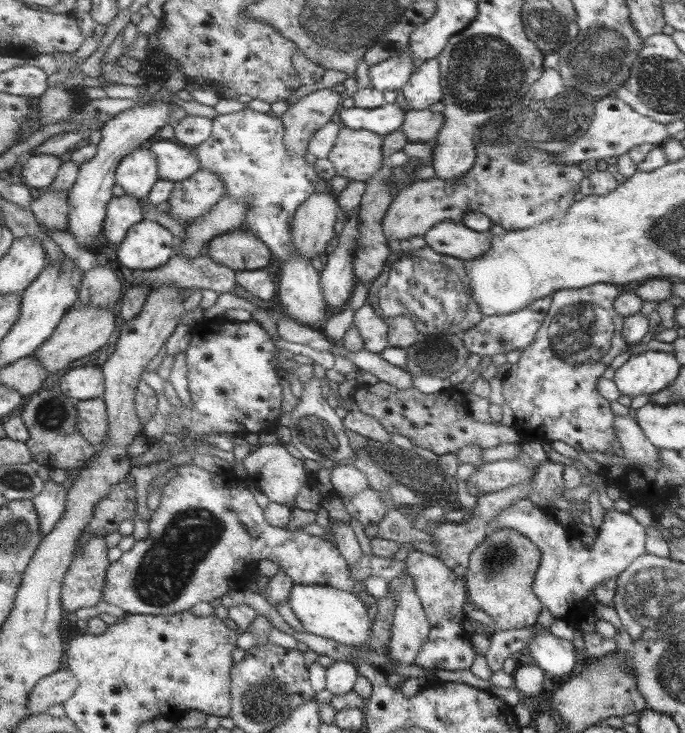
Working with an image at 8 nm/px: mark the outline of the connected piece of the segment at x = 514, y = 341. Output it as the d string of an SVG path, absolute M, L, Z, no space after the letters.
M551 296L540 298L518 312L485 316L475 327L469 328L461 334L465 347L471 354L478 354L481 357L506 354L512 350L522 351L534 342L537 330L543 325L543 320L547 318L552 299Z

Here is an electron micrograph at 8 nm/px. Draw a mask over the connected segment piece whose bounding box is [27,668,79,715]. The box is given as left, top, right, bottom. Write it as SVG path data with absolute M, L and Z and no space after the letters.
M64 668L60 672L54 672L41 679L38 686L32 690L27 708L31 709L32 715L46 713L50 706L66 703L78 686L79 682L71 670Z

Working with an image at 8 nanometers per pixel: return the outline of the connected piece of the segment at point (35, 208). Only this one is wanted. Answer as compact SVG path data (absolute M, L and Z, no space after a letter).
M68 191L66 192L36 192L34 202L30 204L30 210L34 213L38 222L44 224L50 230L68 230L69 209Z

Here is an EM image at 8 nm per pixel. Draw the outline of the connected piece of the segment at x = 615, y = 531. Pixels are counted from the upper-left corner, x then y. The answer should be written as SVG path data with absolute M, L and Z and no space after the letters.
M530 499L515 500L503 508L493 518L493 528L514 528L522 532L532 544L538 545L542 552L542 562L535 576L535 596L543 602L555 619L573 622L575 626L596 612L592 604L594 588L608 579L615 579L631 566L639 556L646 555L646 528L632 518L632 512L619 512L610 508L597 529L598 537L592 547L584 540L584 532L570 521L560 524L554 517L550 518L543 508L536 506Z

